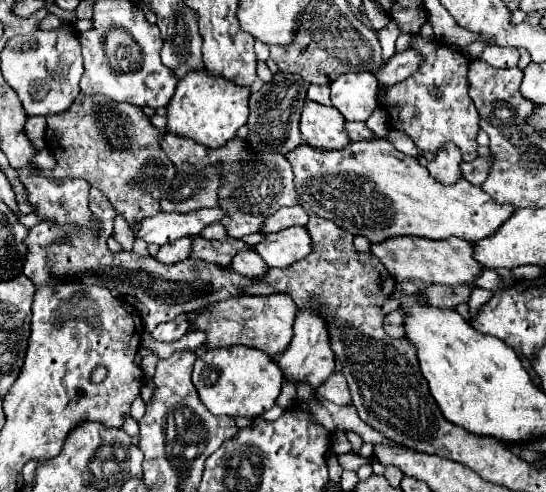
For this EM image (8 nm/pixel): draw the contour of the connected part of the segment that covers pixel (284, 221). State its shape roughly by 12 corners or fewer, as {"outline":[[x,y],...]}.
{"outline":[[300,204],[280,208],[266,218],[262,230],[272,234],[304,226],[308,214]]}

